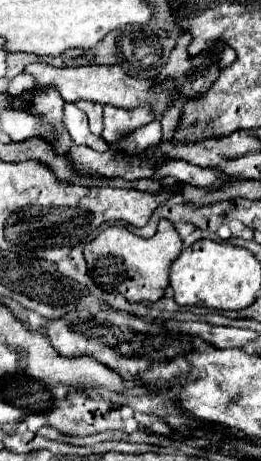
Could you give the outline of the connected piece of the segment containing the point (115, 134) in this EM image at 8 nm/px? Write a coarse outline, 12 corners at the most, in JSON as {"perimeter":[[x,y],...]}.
{"perimeter":[[150,104],[104,106],[102,138],[110,144],[154,120]]}

